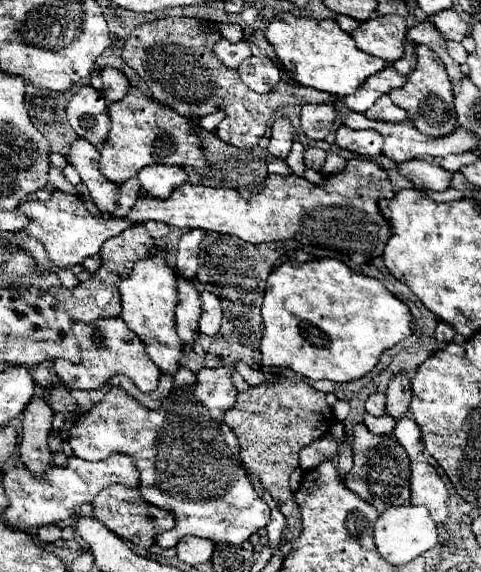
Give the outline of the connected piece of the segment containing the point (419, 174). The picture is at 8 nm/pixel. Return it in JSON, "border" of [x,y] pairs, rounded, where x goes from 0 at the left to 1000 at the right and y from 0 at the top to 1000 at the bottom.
{"border":[[[852,278],[827,285],[827,302],[848,316],[857,316],[869,330],[923,334],[936,320],[936,302],[927,295],[877,278]]]}

